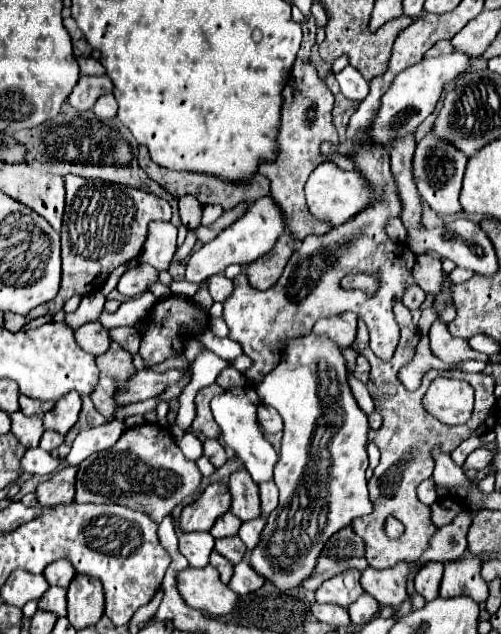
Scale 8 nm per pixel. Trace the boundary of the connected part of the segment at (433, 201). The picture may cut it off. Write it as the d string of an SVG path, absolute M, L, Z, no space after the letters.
M432 129L426 133L426 137L422 141L418 141L416 151L414 151L414 159L412 159L414 181L416 181L416 187L422 195L422 199L438 215L454 215L454 213L462 211L458 195L462 189L462 177L464 177L466 163L468 163L468 157L462 155L462 151L458 151L458 147L454 147L452 143L440 141Z

